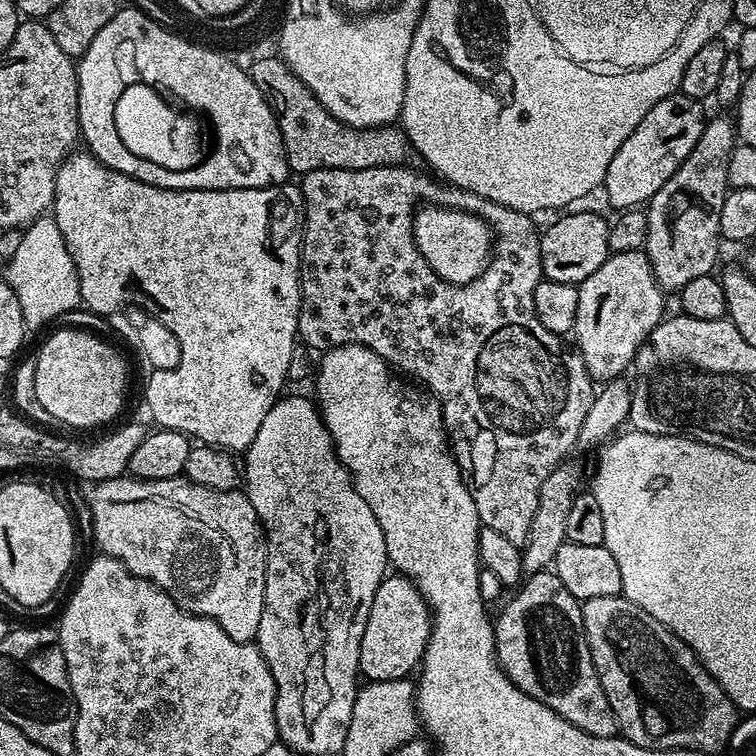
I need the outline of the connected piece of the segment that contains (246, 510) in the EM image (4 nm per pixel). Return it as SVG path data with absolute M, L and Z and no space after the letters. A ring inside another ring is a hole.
M131 474L115 476L112 480L99 481L93 488L96 489L93 490L92 497L88 500L88 512L92 515L92 536L96 539L97 546L100 547L97 549L103 555L113 556L118 562L122 562L122 566L126 566L126 570L130 570L138 578L146 578L152 584L157 584L182 610L218 622L218 626L222 626L222 630L226 630L230 638L243 644L255 641L258 622L262 622L262 610L264 609L264 572L268 569L268 553L264 529L258 514L243 491L210 490L206 486L198 486L194 481L180 476L165 480L138 480Z

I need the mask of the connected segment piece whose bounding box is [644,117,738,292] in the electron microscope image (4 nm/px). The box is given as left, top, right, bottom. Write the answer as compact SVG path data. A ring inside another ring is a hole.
M711 117L687 160L646 206L647 242L644 251L651 262L656 281L666 292L678 292L691 279L711 275L715 269L713 267L722 245L722 202L730 188L728 168L737 142L735 125L730 118Z

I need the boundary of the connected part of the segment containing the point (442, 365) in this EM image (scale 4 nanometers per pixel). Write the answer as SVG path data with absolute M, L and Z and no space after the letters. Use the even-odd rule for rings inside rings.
M391 164L366 170L319 168L313 172L303 173L302 180L304 180L304 184L302 183L304 210L300 245L300 313L296 327L299 339L303 343L305 340L312 348L320 348L319 350L327 350L337 344L364 344L367 348L373 348L387 364L392 365L393 369L399 370L405 377L423 385L440 402L450 451L456 457L456 464L461 473L466 474L481 525L498 531L514 544L519 546L527 544L530 524L534 522L534 514L538 510L538 494L542 490L542 482L550 478L550 474L557 466L565 463L567 456L564 455L577 447L576 439L579 436L579 430L582 429L582 422L586 419L586 410L590 410L590 402L594 398L594 381L588 375L580 353L569 345L568 349L564 345L565 341L550 330L546 330L546 326L538 322L538 314L534 314L534 290L540 284L544 274L540 257L541 229L536 228L535 222L532 221L535 219L527 212L510 210L501 204L483 200L481 196L474 195L470 190L455 188L453 184L437 182L435 179L432 181L422 173L415 172L412 166ZM420 196L425 196L425 201L439 202L445 208L471 212L487 221L494 233L494 247L488 268L476 280L470 281L469 284L451 284L439 277L427 264L426 258L419 252L413 232L413 217L421 203L419 202Z

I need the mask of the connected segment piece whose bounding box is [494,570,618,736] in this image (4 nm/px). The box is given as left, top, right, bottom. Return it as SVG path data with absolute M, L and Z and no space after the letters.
M545 570L542 572L531 573L519 585L518 593L508 605L497 615L494 620L496 630L496 660L500 663L500 669L510 678L510 682L514 682L514 686L518 686L518 690L522 690L526 694L530 694L530 698L534 698L538 702L542 702L546 706L550 706L550 710L554 710L554 714L558 714L562 718L566 718L566 722L570 722L574 726L578 726L578 730L586 730L595 736L615 736L618 732L616 715L610 706L610 702L606 698L606 690L602 690L602 682L596 673L596 667L592 661L592 651L588 645L588 639L584 633L584 619L582 618L581 601L574 598L574 594L570 594L570 590L566 590L566 586L562 586L562 582L556 577L555 572Z

